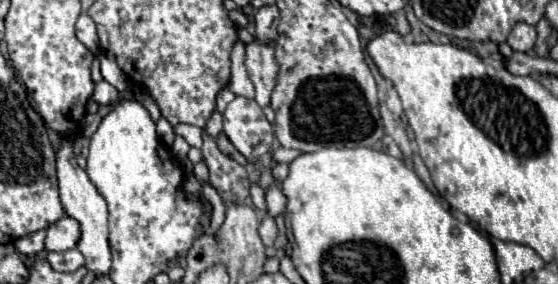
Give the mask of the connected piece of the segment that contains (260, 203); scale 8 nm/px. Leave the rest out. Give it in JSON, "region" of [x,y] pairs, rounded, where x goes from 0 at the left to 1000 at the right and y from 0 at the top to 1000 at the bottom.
{"region":[[[452,648],[452,655],[448,655],[448,690],[452,690],[455,725],[459,725],[462,739],[477,746],[477,683],[473,683],[473,669],[470,669],[462,648]]]}

